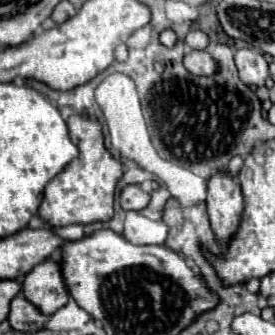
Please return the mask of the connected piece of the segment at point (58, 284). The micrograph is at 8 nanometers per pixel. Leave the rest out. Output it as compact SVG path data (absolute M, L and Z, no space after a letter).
M47 259L39 263L23 281L25 297L39 307L41 313L53 315L57 309L67 305L69 291L61 275L61 261Z

